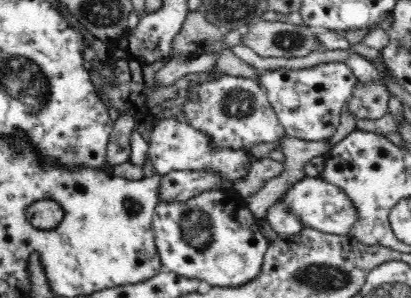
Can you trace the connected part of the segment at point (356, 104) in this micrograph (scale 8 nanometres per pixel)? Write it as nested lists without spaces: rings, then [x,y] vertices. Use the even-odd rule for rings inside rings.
[[[358,83],[354,95],[350,97],[350,109],[358,119],[382,119],[388,113],[388,101],[392,93],[384,85]]]

